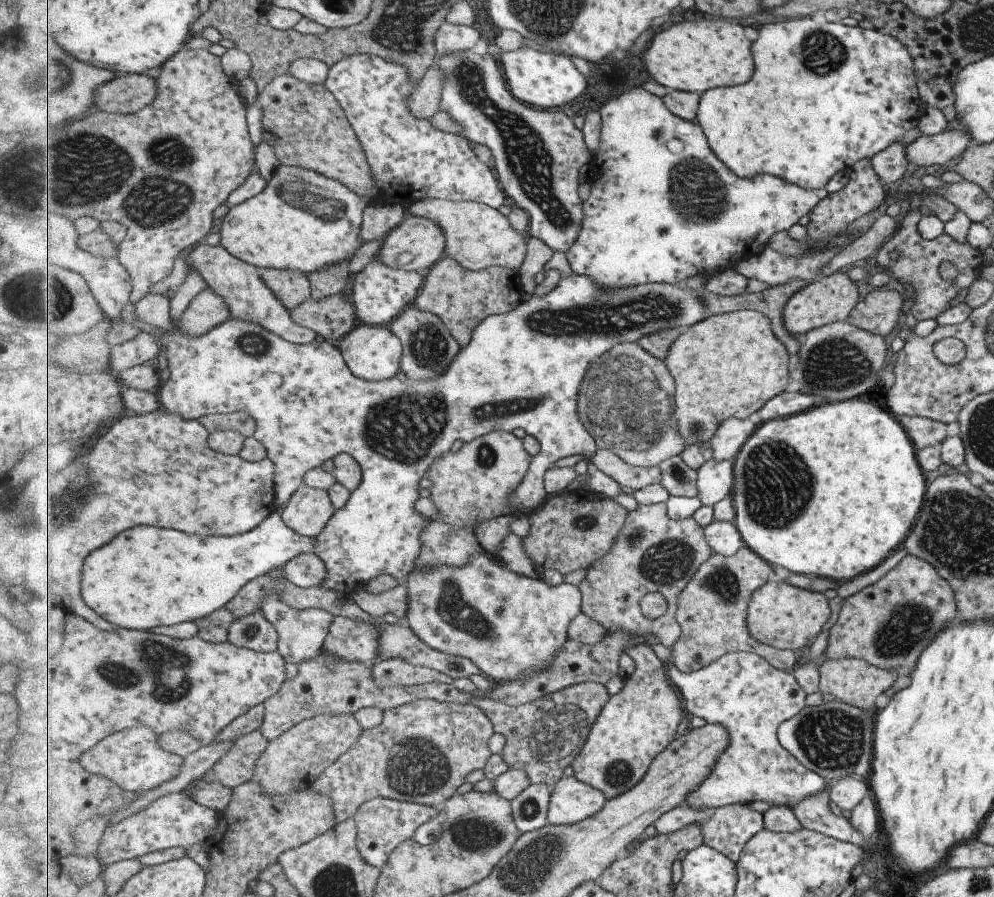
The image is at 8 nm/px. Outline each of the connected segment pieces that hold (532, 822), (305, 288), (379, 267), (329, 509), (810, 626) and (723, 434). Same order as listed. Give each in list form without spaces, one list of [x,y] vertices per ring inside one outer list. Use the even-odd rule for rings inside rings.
[[[531,784],[512,800],[513,818],[521,834],[539,830],[549,824],[551,788],[550,785]]]
[[[259,269],[260,277],[282,300],[290,312],[312,297],[312,284],[307,273],[294,270]]]
[[[376,257],[355,278],[352,301],[358,314],[359,323],[389,326],[394,318],[397,318],[415,302],[423,285],[424,276],[422,274],[404,268],[385,266],[385,263]]]
[[[300,483],[293,488],[281,514],[285,524],[308,537],[318,537],[336,513],[331,495],[325,489]]]
[[[774,578],[752,594],[748,610],[750,633],[759,642],[778,649],[794,650],[802,657],[805,654],[807,640],[819,632],[827,618],[829,608],[823,593],[805,590],[789,581],[776,581]]]
[[[730,418],[725,421],[711,440],[717,462],[734,461],[743,445],[753,436],[759,423],[754,418]]]

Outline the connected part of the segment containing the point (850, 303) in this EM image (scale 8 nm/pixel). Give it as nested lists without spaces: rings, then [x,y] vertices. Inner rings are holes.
[[[837,271],[826,277],[818,277],[809,282],[809,284],[795,293],[793,298],[786,304],[783,311],[783,322],[785,328],[795,337],[802,339],[805,334],[809,334],[813,329],[819,329],[822,326],[845,321],[849,312],[855,308],[859,300],[855,284],[843,276],[843,273]]]

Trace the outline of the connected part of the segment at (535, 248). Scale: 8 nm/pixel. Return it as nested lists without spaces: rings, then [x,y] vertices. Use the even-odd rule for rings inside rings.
[[[528,236],[528,251],[522,266],[522,283],[525,292],[533,296],[538,284],[535,284],[535,276],[547,266],[547,262],[553,258],[553,249],[540,238]]]

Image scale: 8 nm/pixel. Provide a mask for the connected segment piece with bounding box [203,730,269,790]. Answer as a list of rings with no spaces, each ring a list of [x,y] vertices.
[[[253,731],[235,740],[231,750],[203,777],[208,781],[221,781],[230,789],[247,783],[253,776],[257,758],[265,752],[268,738],[260,731]]]

